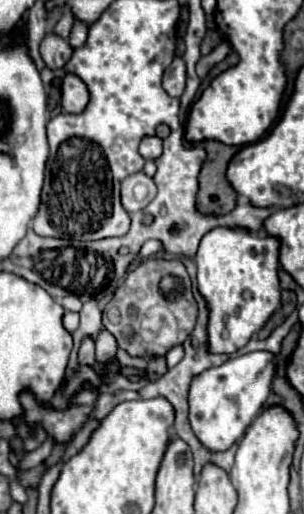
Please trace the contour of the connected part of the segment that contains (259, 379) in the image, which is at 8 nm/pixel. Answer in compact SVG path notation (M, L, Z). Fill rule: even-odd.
M253 351L253 353L231 357L231 359L227 359L227 363L223 363L219 367L211 367L191 381L189 425L205 449L209 449L213 453L227 451L235 441L239 441L245 435L247 427L251 425L251 421L257 417L263 403L267 401L267 395L271 395L271 383L277 377L277 365L279 365L279 355L271 355L269 351Z

